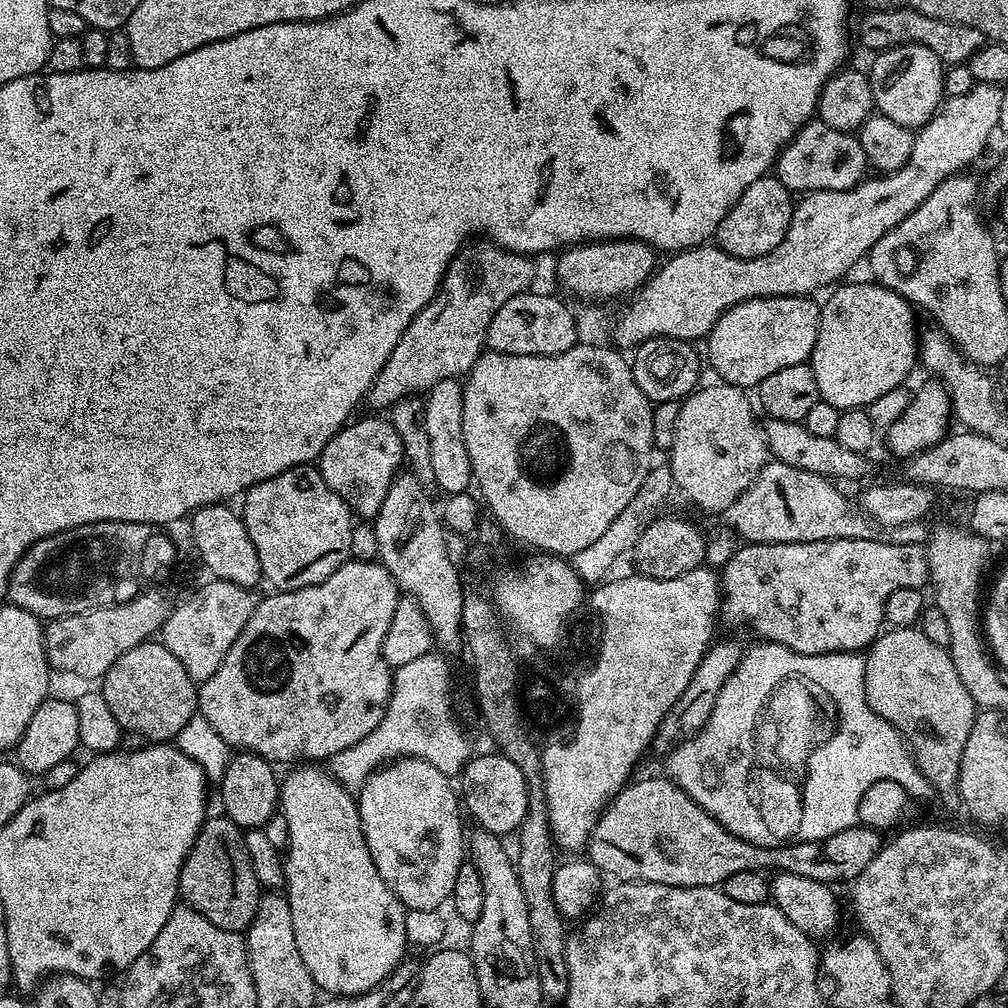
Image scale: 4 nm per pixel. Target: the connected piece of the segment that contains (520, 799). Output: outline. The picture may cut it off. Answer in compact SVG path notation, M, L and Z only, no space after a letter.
M499 754L491 755L473 755L469 759L458 777L458 792L467 815L469 812L480 823L477 825L483 831L504 838L507 837L507 832L515 833L520 827L522 818L526 814L528 787L522 778L522 770L518 770L518 766L510 762L510 758Z

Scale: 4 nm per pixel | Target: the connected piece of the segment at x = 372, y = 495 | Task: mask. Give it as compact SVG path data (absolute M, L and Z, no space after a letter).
M387 419L355 420L345 424L326 442L318 457L318 467L326 486L348 503L350 511L360 518L375 518L405 463L404 447Z

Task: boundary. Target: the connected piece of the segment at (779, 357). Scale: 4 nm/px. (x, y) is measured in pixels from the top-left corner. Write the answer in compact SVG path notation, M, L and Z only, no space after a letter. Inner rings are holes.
M755 296L752 300L743 300L741 304L734 305L730 310L726 310L718 318L718 322L712 327L712 331L706 337L708 343L708 358L706 360L712 363L712 368L717 372L715 374L721 381L727 384L734 384L743 390L755 389L763 380L770 378L770 374L774 374L774 370L782 370L782 366L794 366L795 364L803 364L809 359L814 350L814 342L818 338L818 326L820 325L821 305L815 304L812 298L808 296Z

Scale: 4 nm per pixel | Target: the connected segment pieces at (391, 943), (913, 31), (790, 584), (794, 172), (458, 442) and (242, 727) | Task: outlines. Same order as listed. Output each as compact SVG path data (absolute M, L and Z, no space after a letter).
M296 766L291 769L292 773L288 777L283 777L280 789L279 807L282 815L288 823L288 846L286 849L286 895L290 914L294 918L294 938L298 942L298 954L302 954L302 962L306 962L306 970L314 978L317 989L326 991L332 996L361 996L363 992L368 992L371 988L376 988L395 968L405 959L404 947L408 944L410 933L404 921L406 909L402 901L386 886L382 874L378 874L378 866L374 866L374 858L370 858L370 850L366 846L366 838L362 834L360 825L360 810L358 800L349 789L344 788L327 771L324 772L320 766Z
M889 7L887 10L868 10L860 20L860 44L864 48L883 50L899 44L917 44L926 46L926 50L934 50L941 64L967 64L972 55L983 48L986 39L974 26L958 25L954 22L939 21L938 18L926 17L917 10Z
M887 538L879 540L815 540L814 542L790 542L789 544L749 544L745 543L724 564L724 572L719 573L720 591L722 599L720 602L719 619L724 620L732 628L744 628L749 624L754 631L760 635L761 641L769 644L781 644L783 648L789 648L803 656L825 656L835 652L859 653L867 649L877 636L881 635L885 627L884 607L886 598L894 594L894 590L903 588L923 589L929 583L928 553L924 544L891 544Z
M818 118L809 120L797 132L777 156L774 165L776 179L793 194L850 190L865 179L868 171L868 159L860 145L859 135L834 130L834 126L826 126L826 122Z
M459 379L438 382L428 389L424 400L426 434L430 437L430 462L434 466L432 480L444 494L469 491L473 483L470 458L466 454L466 442L462 434L463 405L464 386Z
M349 559L347 564L343 564L334 574L330 574L330 578L326 578L320 584L290 590L289 592L276 590L271 594L273 596L268 596L265 600L263 597L257 603L250 622L246 622L246 626L242 630L242 634L238 634L234 646L230 646L226 658L222 660L222 666L218 666L218 670L214 670L214 674L210 679L199 685L198 712L199 715L204 716L205 720L218 732L232 750L253 752L263 760L275 762L277 765L288 763L288 765L291 765L293 762L300 761L324 762L334 754L362 742L362 738L366 738L366 734L370 734L370 730L374 730L386 714L388 703L392 697L394 672L393 669L389 668L384 657L384 639L390 630L390 622L394 618L394 610L402 593L396 587L394 578L385 570L383 564L367 560Z

